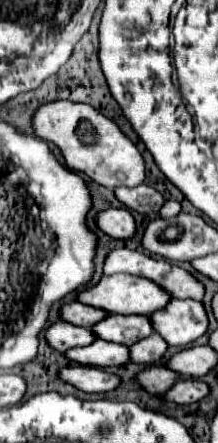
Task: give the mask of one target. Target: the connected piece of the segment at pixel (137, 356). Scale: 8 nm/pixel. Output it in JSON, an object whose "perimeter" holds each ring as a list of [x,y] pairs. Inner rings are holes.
{"perimeter":[[[152,334],[150,338],[142,338],[142,342],[136,342],[134,346],[130,346],[130,360],[136,364],[152,364],[158,362],[164,352],[166,352],[168,344],[158,336]]]}

